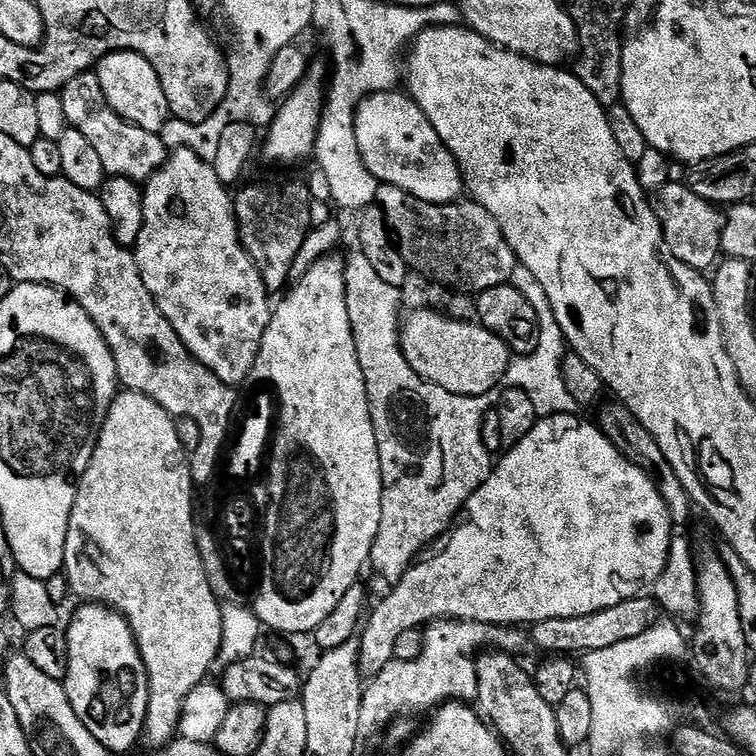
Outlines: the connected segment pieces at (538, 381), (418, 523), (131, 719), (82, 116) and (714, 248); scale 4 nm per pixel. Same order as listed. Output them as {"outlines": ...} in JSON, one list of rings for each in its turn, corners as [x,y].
{"outlines":[[[[517,266],[510,281],[519,292],[526,294],[526,302],[534,306],[538,314],[538,326],[540,337],[538,338],[538,350],[530,356],[516,356],[508,364],[508,369],[503,378],[503,383],[510,388],[517,388],[526,394],[530,394],[530,402],[534,402],[534,410],[537,417],[562,416],[577,411],[574,398],[566,390],[566,382],[562,378],[562,364],[566,355],[566,341],[562,330],[558,326],[558,318],[554,318],[554,310],[550,306],[550,298],[546,298],[546,290],[542,290],[542,282],[530,274],[523,266]]],[[[353,251],[351,257],[347,257],[344,266],[344,277],[346,278],[346,310],[350,310],[350,330],[354,330],[354,346],[358,350],[358,362],[362,366],[362,378],[366,378],[366,394],[368,395],[368,405],[370,406],[370,418],[374,422],[374,434],[378,442],[378,458],[382,466],[382,522],[378,526],[378,534],[374,538],[372,547],[371,567],[376,567],[376,572],[382,579],[388,580],[389,585],[394,585],[408,572],[408,569],[416,563],[420,552],[427,544],[432,544],[436,539],[439,541],[457,523],[458,517],[465,511],[468,499],[486,482],[486,478],[491,474],[494,467],[494,456],[488,453],[486,436],[476,436],[476,424],[485,427],[486,420],[480,417],[480,412],[489,415],[497,407],[498,396],[496,392],[488,392],[484,396],[459,396],[450,394],[433,384],[427,384],[410,366],[410,362],[404,357],[404,351],[400,349],[400,329],[402,327],[402,311],[400,312],[401,289],[390,286],[390,282],[385,282],[381,276],[374,271],[374,266],[366,258],[362,251]]],[[[84,602],[72,616],[66,627],[68,638],[68,669],[62,682],[66,690],[66,698],[70,698],[70,706],[74,706],[74,714],[82,718],[82,726],[102,742],[113,754],[128,752],[142,740],[146,714],[148,713],[148,675],[142,662],[140,648],[132,633],[128,620],[120,612],[107,608],[105,604]]],[[[94,70],[78,74],[78,78],[70,78],[59,95],[65,107],[67,127],[78,130],[78,134],[86,134],[109,177],[121,176],[146,182],[168,159],[170,149],[164,145],[160,135],[126,122],[108,105],[106,94],[102,94],[102,82],[98,82],[98,74]]],[[[669,182],[662,191],[655,193],[654,207],[656,217],[660,219],[662,234],[666,238],[666,246],[670,246],[670,254],[678,258],[678,262],[686,262],[694,271],[704,274],[715,269],[722,253],[722,230],[726,219],[725,213],[717,205],[706,198],[698,198],[687,183]]]]}

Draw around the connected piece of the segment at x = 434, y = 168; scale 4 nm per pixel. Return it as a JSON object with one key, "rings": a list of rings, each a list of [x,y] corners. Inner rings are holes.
{"rings":[[[403,91],[376,92],[366,97],[357,106],[356,132],[366,168],[380,184],[398,186],[406,194],[422,198],[422,202],[435,204],[454,204],[465,195],[458,162],[438,138],[438,130],[430,126],[430,118]]]}

